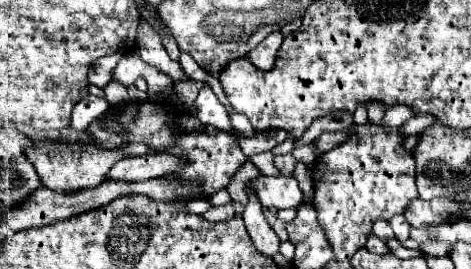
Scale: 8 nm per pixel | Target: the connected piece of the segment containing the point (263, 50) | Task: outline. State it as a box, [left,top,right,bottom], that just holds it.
[247,32,283,70]

